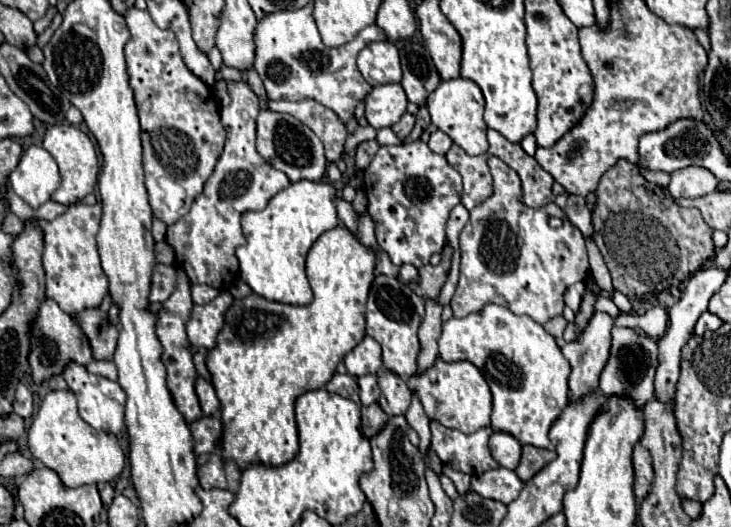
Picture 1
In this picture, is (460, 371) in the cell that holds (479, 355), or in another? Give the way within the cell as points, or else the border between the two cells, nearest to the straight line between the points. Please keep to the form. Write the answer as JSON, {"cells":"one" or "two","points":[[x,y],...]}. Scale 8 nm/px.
{"cells":"two","points":[[438,357],[441,357],[441,360],[445,362],[469,361],[477,366],[483,378],[489,383],[493,397],[490,427]]}

